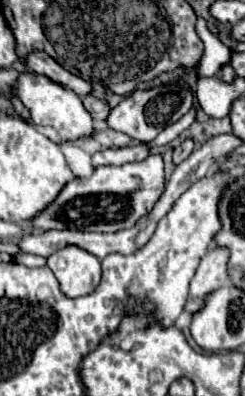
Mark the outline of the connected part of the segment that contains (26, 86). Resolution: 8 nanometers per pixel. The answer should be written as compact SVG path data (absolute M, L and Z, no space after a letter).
M22 73L18 79L18 97L24 103L24 107L30 111L30 117L36 125L54 127L64 141L76 141L80 137L88 137L94 133L92 115L84 109L80 97L72 89L62 87L44 75Z

